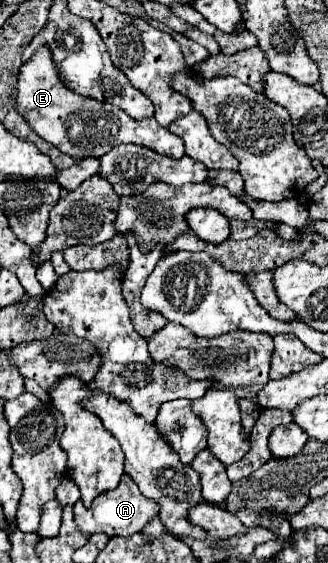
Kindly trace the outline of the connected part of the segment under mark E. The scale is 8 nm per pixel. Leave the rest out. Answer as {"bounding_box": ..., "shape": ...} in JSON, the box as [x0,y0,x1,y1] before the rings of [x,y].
{"bounding_box":[17,48,183,158],"shape":[[[45,48],[37,50],[19,72],[17,108],[43,140],[73,158],[99,158],[119,144],[139,144],[169,158],[183,158],[183,140],[171,134],[167,128],[159,126],[153,116],[145,120],[131,120],[117,106],[71,92],[63,82],[59,82],[61,78],[55,72],[57,70],[51,62],[51,54]]]}

